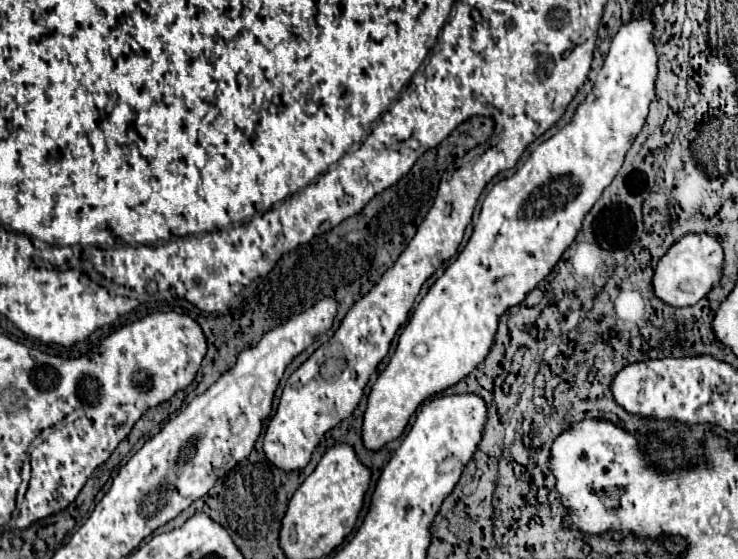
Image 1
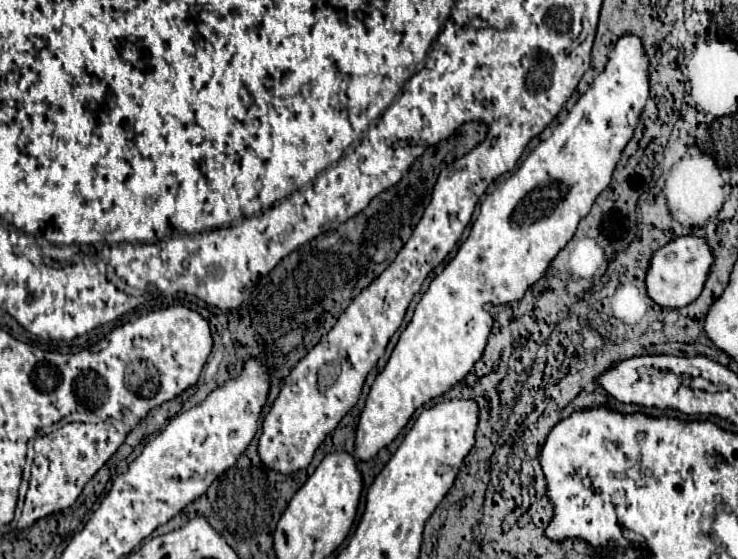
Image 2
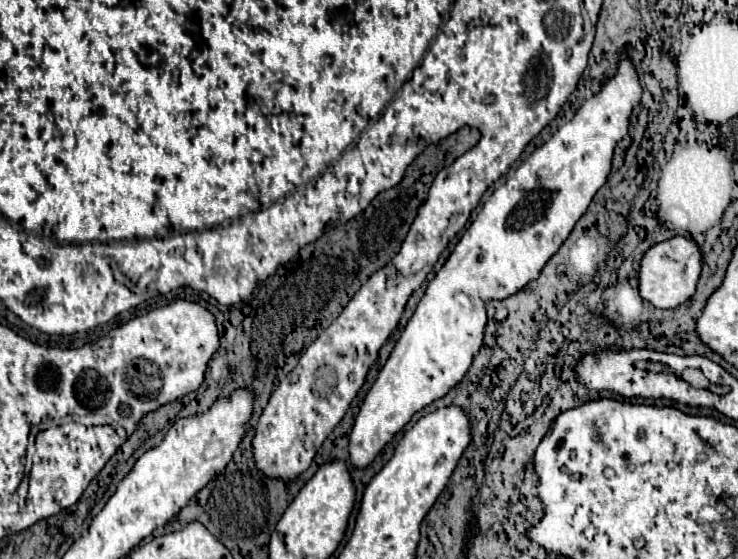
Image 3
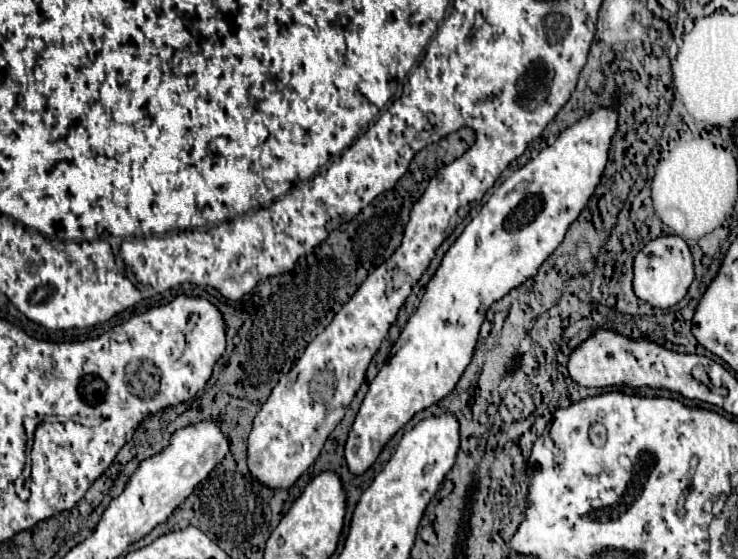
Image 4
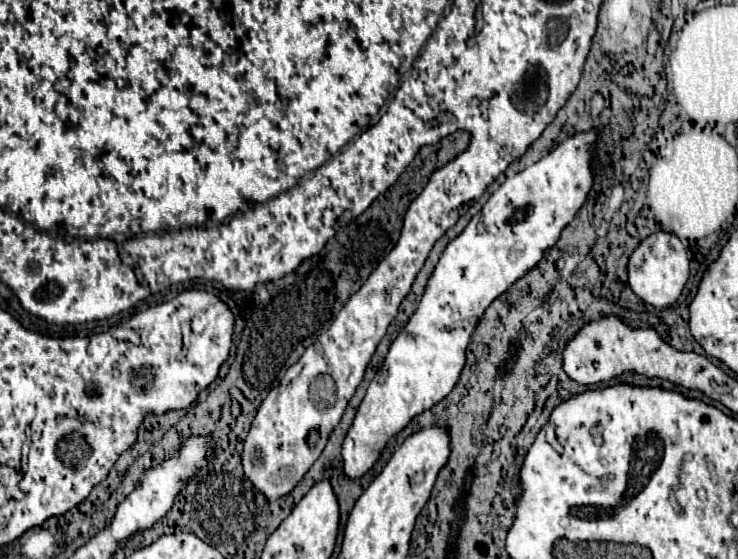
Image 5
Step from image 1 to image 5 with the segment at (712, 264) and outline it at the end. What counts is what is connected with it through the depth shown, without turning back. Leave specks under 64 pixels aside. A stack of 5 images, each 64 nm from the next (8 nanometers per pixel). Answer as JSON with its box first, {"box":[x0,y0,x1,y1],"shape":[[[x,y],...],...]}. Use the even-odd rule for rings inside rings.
{"box":[628,232,688,308],"shape":[[[654,232],[646,240],[642,240],[636,250],[628,258],[628,284],[636,296],[640,296],[646,304],[664,308],[678,300],[682,288],[688,280],[688,256],[682,242],[670,232]]]}

